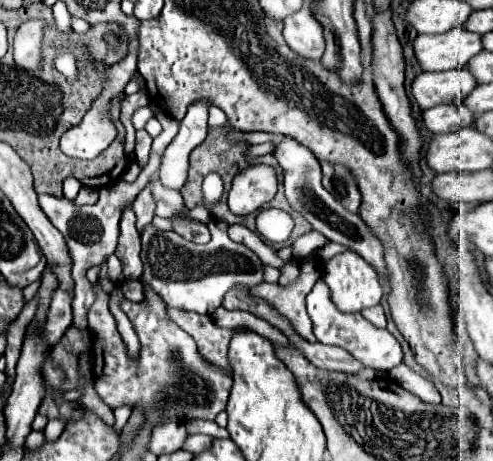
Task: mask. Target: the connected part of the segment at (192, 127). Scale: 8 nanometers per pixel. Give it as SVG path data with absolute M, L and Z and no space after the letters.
M199 99L187 107L187 115L179 125L179 133L163 155L159 179L169 189L183 187L183 183L187 179L187 169L189 169L189 155L207 137L209 105L211 103L207 99Z

